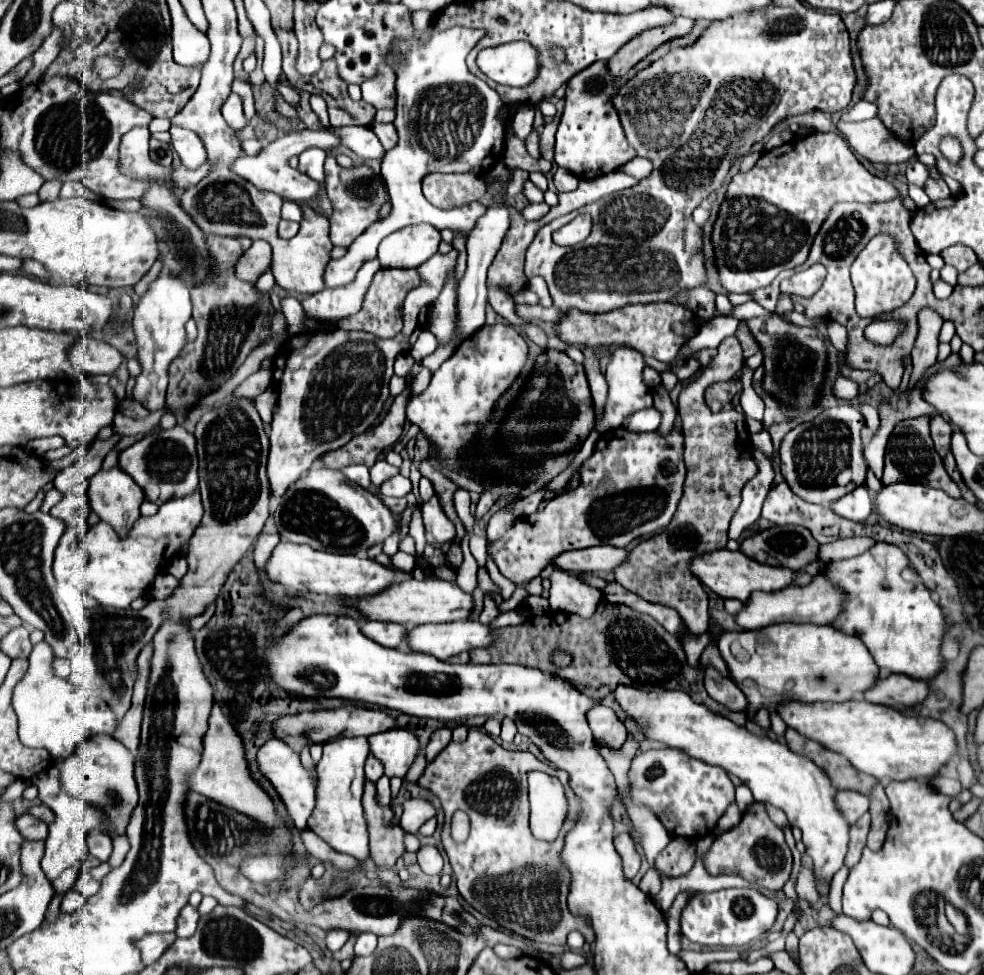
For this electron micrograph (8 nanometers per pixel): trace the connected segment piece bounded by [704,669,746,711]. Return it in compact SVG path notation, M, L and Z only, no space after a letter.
M706 669L704 685L706 685L708 695L710 695L714 701L726 705L730 711L744 711L744 707L746 707L746 697L744 697L744 693L734 685L732 679L720 677L718 671L714 671L714 669Z

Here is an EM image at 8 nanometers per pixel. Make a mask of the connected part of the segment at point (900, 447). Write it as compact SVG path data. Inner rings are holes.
M918 417L918 419L904 419L900 421L888 441L886 449L886 467L882 483L924 483L928 487L936 487L942 491L948 491L950 497L960 497L958 485L950 479L950 475L944 469L942 457L936 453L930 431L928 431L930 417Z

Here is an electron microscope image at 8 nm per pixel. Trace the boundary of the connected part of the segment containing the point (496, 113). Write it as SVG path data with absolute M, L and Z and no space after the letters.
M414 11L412 13L412 29L414 29L412 39L408 39L408 41L396 39L396 43L392 43L392 51L388 55L388 61L396 73L398 99L396 99L394 127L398 131L398 145L392 147L390 151L386 151L384 159L382 159L382 177L384 177L384 183L390 193L392 213L388 219L380 219L374 225L370 225L368 231L362 233L352 243L352 247L348 249L348 253L344 257L332 259L328 263L328 267L324 271L324 283L330 289L346 287L348 283L352 283L352 279L356 279L356 271L366 261L376 257L376 249L378 249L380 241L390 233L394 233L402 227L408 227L408 225L430 223L438 231L448 227L452 231L462 231L468 235L472 231L472 227L476 225L478 217L486 211L486 207L482 203L470 203L470 205L454 207L454 209L440 209L440 207L434 207L432 203L428 203L420 189L424 175L428 175L432 171L482 173L482 171L490 169L498 157L502 159L502 149L504 149L504 141L506 141L506 123L500 119L500 111L504 109L500 95L490 85L486 85L482 79L474 77L466 67L466 57L472 51L472 47L478 43L478 39L484 37L484 31L480 31L480 29L472 31L468 27L450 27L450 31L434 31L430 35L430 39L424 41L424 31L428 31L428 27L432 27L432 19L436 19L436 11Z

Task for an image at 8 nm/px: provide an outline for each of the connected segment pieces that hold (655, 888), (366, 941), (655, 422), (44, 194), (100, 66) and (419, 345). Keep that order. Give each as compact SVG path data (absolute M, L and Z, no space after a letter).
M648 870L643 876L639 888L646 894L654 897L661 890L661 878L659 873L654 870Z
M360 933L358 939L356 939L356 945L354 945L354 955L356 957L368 957L368 955L372 955L372 951L376 949L376 941L378 941L376 935L372 935L372 933Z
M648 407L632 413L624 421L624 427L630 431L656 431L660 427L660 421L662 421L662 413L656 407Z
M46 181L40 191L38 191L38 197L40 201L54 201L58 197L58 191L60 191L62 183L60 181Z
M102 57L102 59L96 63L96 71L100 73L102 79L108 79L108 77L114 77L114 75L120 71L120 63L118 63L116 59Z
M422 333L420 337L418 337L418 341L416 341L416 345L412 346L409 354L416 359L416 361L422 361L426 355L430 355L434 349L436 349L436 337L432 335L432 333Z

